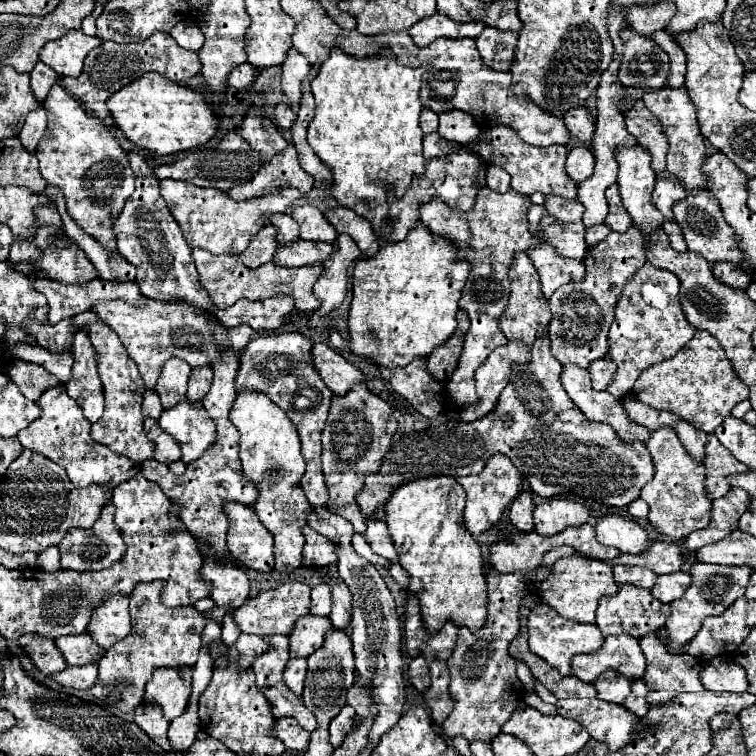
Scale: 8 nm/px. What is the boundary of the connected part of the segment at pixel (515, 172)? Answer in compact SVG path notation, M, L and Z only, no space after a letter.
M497 125L485 131L485 141L477 137L475 143L469 145L475 153L479 153L487 163L495 163L503 167L511 175L511 187L523 195L533 195L537 191L541 193L555 193L563 199L577 199L577 185L567 177L565 173L565 157L567 147L563 145L549 145L549 147L533 147L527 145L523 139L517 137L517 133L511 127Z

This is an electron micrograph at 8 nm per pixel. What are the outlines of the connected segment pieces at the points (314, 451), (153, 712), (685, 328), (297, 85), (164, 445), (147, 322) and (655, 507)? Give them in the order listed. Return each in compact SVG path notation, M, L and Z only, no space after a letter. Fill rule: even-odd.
M279 333L279 335L259 335L253 339L239 365L239 373L235 379L237 391L239 389L253 389L265 393L273 403L277 403L293 425L299 431L301 439L301 453L307 463L307 469L301 479L301 489L305 491L311 505L325 505L327 503L327 487L323 483L321 473L321 431L325 427L329 405L331 405L331 389L327 389L325 381L315 371L315 361L311 361L311 345L315 341L303 333Z
M147 705L147 707L137 707L135 709L135 723L157 743L161 745L165 751L171 751L171 743L167 737L167 729L169 723L163 717L161 709L157 705Z
M645 263L625 285L623 301L623 313L619 317L615 309L615 321L609 331L607 353L607 357L617 363L617 373L607 391L617 399L631 391L635 379L643 369L673 357L695 335L695 327L685 319L679 303L679 279L667 269Z
M295 49L287 51L285 63L281 65L281 89L287 95L289 103L297 105L303 99L303 91L301 85L305 81L305 77L309 77L311 73L311 63Z
M147 417L145 423L143 423L143 427L147 431L147 437L151 437L151 441L155 445L155 459L157 461L171 463L171 461L177 461L181 457L179 443L169 433L163 433L163 429L159 429L157 419Z
M147 299L141 307L135 307L123 301L99 301L95 303L93 311L101 317L105 325L109 325L119 335L127 353L137 363L141 379L147 389L155 387L165 361L171 357L181 357L191 367L201 367L201 365L211 367L225 353L215 343L215 333L209 331L211 323L209 315L199 313L193 305L187 303L177 305L177 303Z
M661 427L653 431L651 439L645 445L653 459L655 475L641 491L641 499L649 503L649 521L653 523L653 527L667 535L667 539L671 541L681 541L691 531L707 527L713 501L707 497L705 489L705 465L689 455L689 451L681 445L677 433L671 427Z

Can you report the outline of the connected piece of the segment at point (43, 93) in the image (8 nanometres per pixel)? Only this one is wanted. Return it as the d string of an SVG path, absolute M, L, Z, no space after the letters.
M37 61L35 69L31 71L31 87L35 91L35 97L39 97L39 101L43 101L47 97L49 89L57 81L57 77L59 75L49 65L45 65L43 61Z

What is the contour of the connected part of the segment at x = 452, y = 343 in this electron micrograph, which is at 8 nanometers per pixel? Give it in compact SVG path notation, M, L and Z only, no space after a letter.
M465 311L457 313L457 329L455 333L443 343L439 345L439 349L435 349L435 353L431 353L431 357L427 359L427 369L429 373L437 379L447 383L451 379L451 373L455 371L457 363L459 363L459 355L463 349L463 337L469 331L469 317L465 315Z

